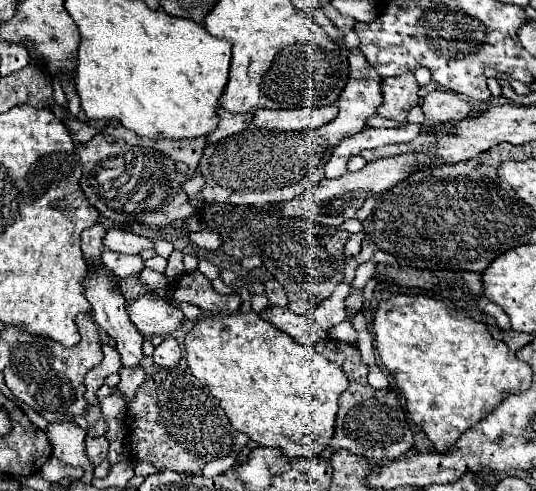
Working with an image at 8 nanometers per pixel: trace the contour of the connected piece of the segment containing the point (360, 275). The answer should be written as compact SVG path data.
M362 262L362 264L358 266L358 270L356 270L356 278L354 278L352 286L354 286L354 288L366 286L366 282L374 276L374 272L376 272L376 262Z

